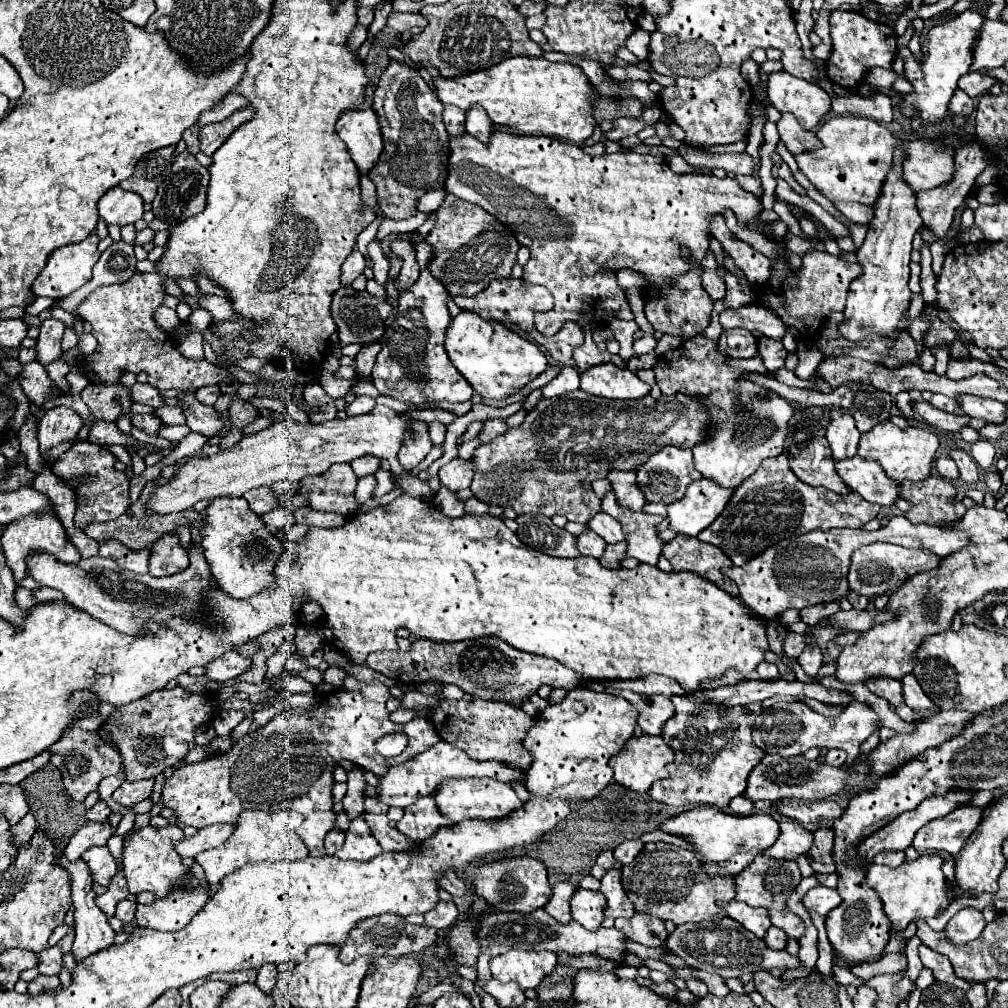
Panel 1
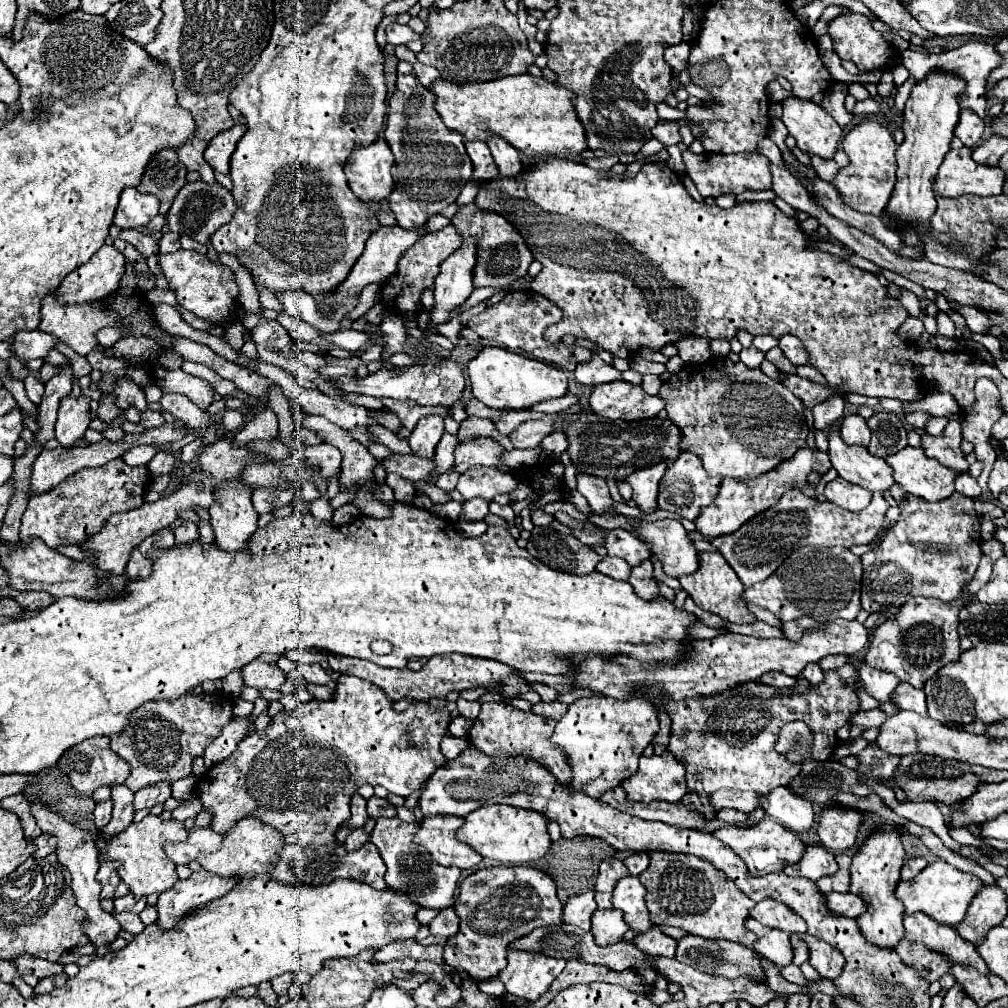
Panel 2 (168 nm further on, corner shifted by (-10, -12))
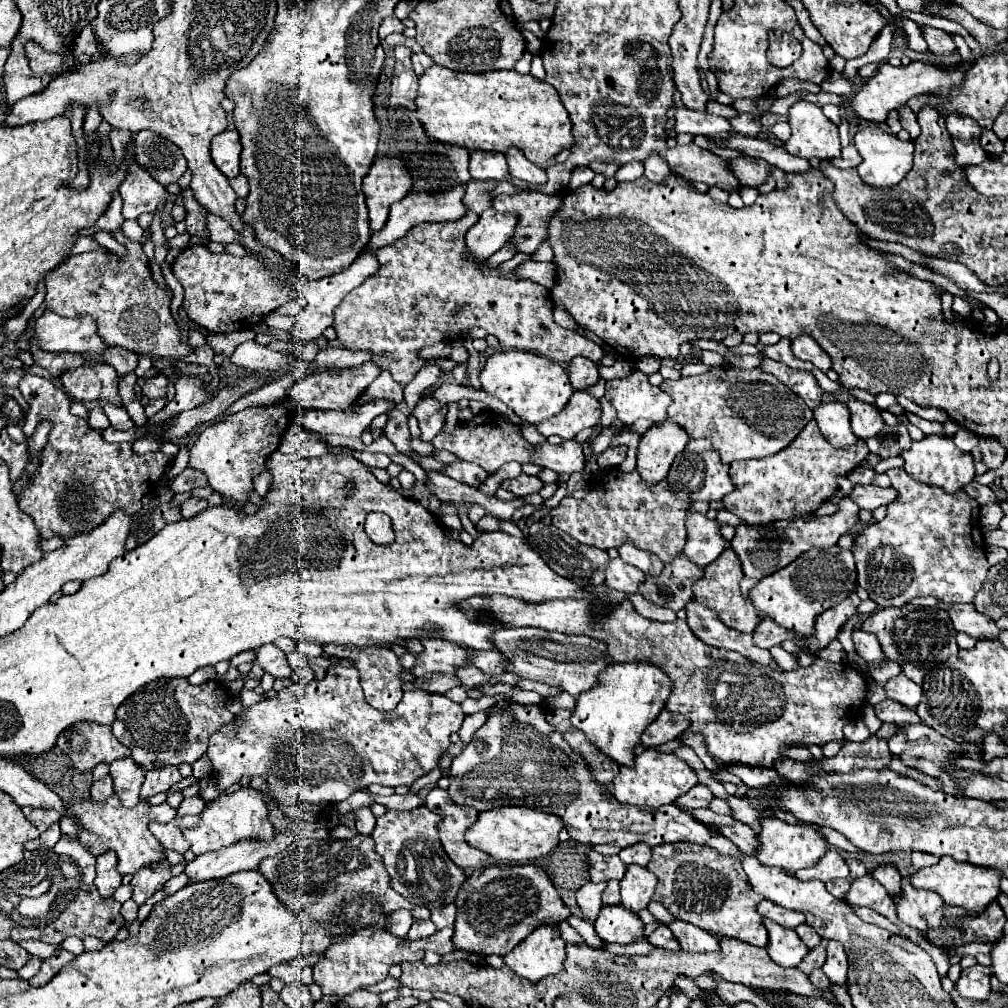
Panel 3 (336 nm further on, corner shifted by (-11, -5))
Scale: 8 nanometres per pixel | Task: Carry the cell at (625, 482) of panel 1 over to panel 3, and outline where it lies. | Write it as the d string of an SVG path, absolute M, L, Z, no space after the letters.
M672 421L652 425L648 431L644 431L636 451L638 457L636 469L640 471L644 483L648 485L660 483L666 477L674 457L680 451L684 451L686 443L688 443L686 433Z

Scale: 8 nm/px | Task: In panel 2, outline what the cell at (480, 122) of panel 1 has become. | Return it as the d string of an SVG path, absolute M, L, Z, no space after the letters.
M493 134L487 144L491 148L491 154L495 158L495 164L499 166L499 174L501 176L515 178L523 170L521 156L519 156L519 152L509 142L503 142L503 138L499 138L499 136Z

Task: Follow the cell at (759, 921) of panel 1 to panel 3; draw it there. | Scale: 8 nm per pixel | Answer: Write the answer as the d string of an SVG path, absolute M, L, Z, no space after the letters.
M764 919L764 927L768 929L766 951L768 955L772 955L772 961L782 967L796 967L808 953L808 947L800 941L796 931L780 927L778 923L768 919Z

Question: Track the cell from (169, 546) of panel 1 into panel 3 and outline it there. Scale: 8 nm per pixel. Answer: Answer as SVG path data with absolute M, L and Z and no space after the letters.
M190 497L190 499L186 499L186 501L182 503L180 511L182 511L182 517L184 517L184 519L192 519L192 517L196 517L198 513L202 513L206 507L208 507L208 503L206 503L204 499Z

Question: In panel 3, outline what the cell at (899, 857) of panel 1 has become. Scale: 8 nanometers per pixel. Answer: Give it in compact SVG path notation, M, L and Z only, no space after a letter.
M912 851L912 865L916 869L924 869L924 867L930 867L930 865L936 865L936 863L938 863L936 855L924 855L920 851Z

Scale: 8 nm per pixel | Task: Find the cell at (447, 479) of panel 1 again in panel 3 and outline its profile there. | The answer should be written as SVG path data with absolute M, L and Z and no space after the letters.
M520 475L516 479L506 479L500 483L502 489L512 491L516 497L526 497L530 493L536 493L536 491L540 491L542 485L544 483L538 477L530 477L530 475Z

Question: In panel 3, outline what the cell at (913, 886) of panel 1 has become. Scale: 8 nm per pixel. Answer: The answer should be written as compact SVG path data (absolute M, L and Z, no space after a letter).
M940 857L940 861L936 865L932 865L928 869L918 869L908 879L912 881L912 887L936 891L946 905L956 905L956 907L964 907L968 911L980 913L980 911L984 911L984 907L988 903L992 903L998 897L1002 873L988 869L988 867L978 867L972 863L958 863L952 857Z

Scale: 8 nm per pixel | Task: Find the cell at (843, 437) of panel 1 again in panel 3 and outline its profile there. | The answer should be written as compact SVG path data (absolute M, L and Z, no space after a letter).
M850 399L848 409L850 409L850 419L852 419L852 431L860 439L870 439L882 429L884 421L874 405L862 403L858 399Z

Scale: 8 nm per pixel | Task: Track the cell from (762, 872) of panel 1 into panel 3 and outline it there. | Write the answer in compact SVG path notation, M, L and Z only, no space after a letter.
M766 899L758 903L758 913L760 913L762 917L766 917L766 919L776 921L776 923L782 925L782 927L792 927L792 929L794 929L796 925L800 925L800 923L806 921L802 913L798 913L798 911L788 911L788 909L784 909L784 907L780 907L780 905L772 903L772 901L766 901Z

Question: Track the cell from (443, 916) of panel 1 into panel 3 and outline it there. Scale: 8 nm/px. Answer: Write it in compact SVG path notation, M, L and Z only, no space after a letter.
M446 905L446 907L434 909L430 921L436 925L436 929L444 929L454 925L454 917L456 917L456 905Z

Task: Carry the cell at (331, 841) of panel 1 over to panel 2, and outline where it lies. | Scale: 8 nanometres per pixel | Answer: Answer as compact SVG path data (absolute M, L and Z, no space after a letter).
M355 828L355 830L351 830L351 834L347 836L345 846L347 846L347 850L357 850L357 848L363 846L367 840L369 840L369 834L367 834L363 828Z

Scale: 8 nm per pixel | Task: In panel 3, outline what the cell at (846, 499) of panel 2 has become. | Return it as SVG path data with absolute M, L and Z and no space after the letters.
M854 485L848 497L852 501L856 501L856 505L860 509L872 511L880 505L890 505L896 497L896 491L892 487L882 489L882 487L876 487L876 485Z

